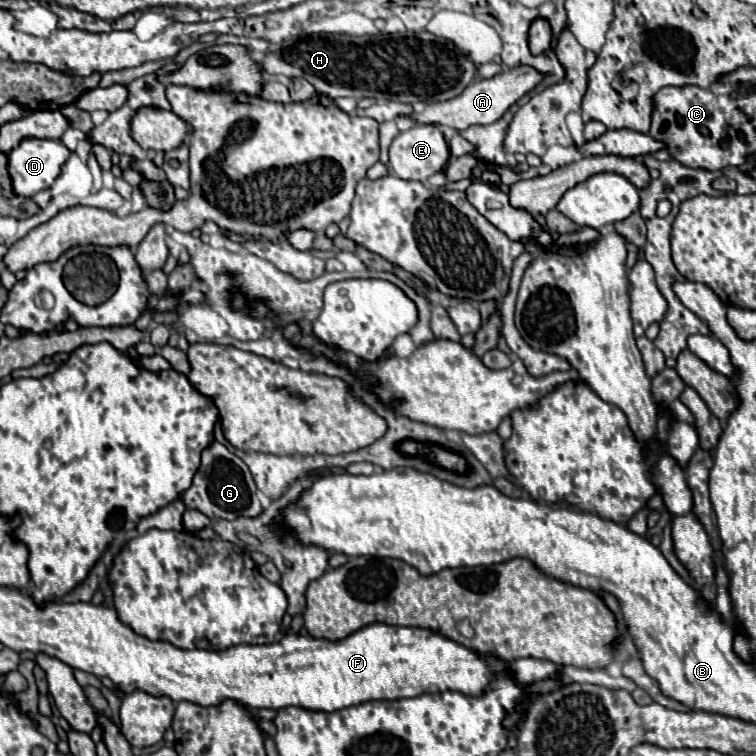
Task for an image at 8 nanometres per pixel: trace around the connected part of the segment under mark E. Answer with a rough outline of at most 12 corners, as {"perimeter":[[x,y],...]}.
{"perimeter":[[414,125],[390,145],[392,173],[426,183],[450,157],[436,125]]}

